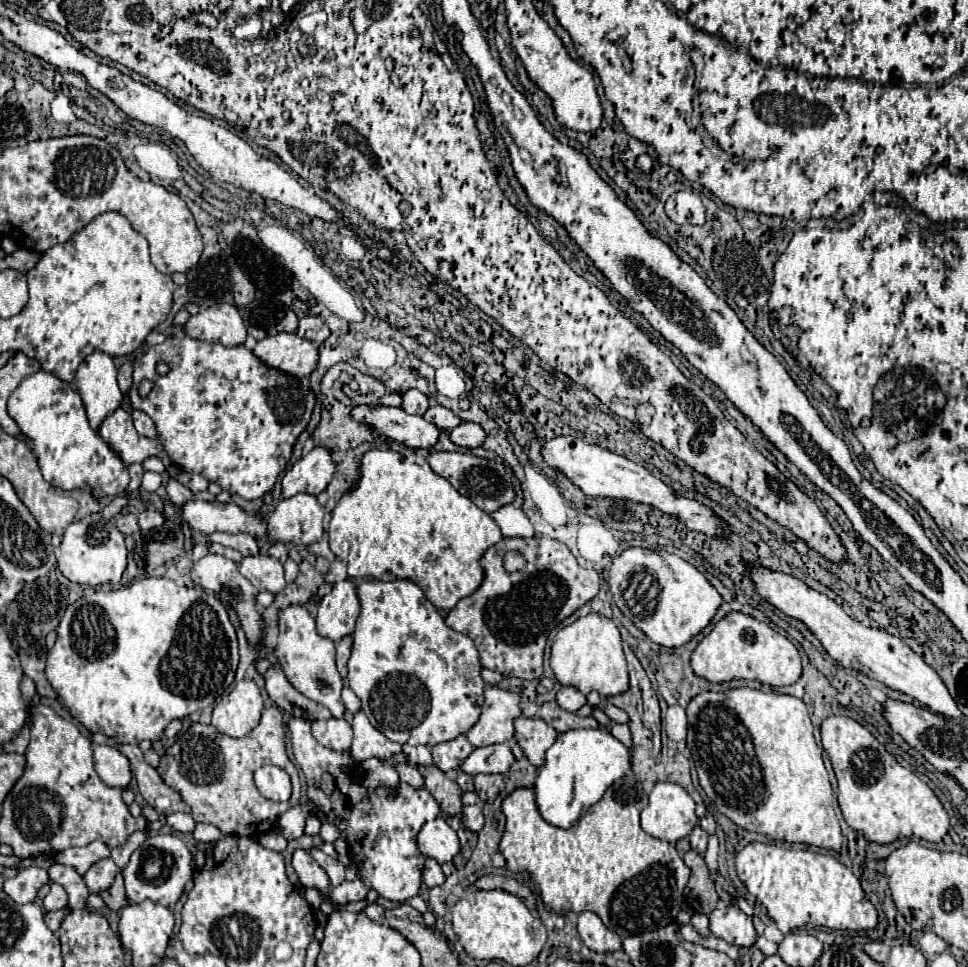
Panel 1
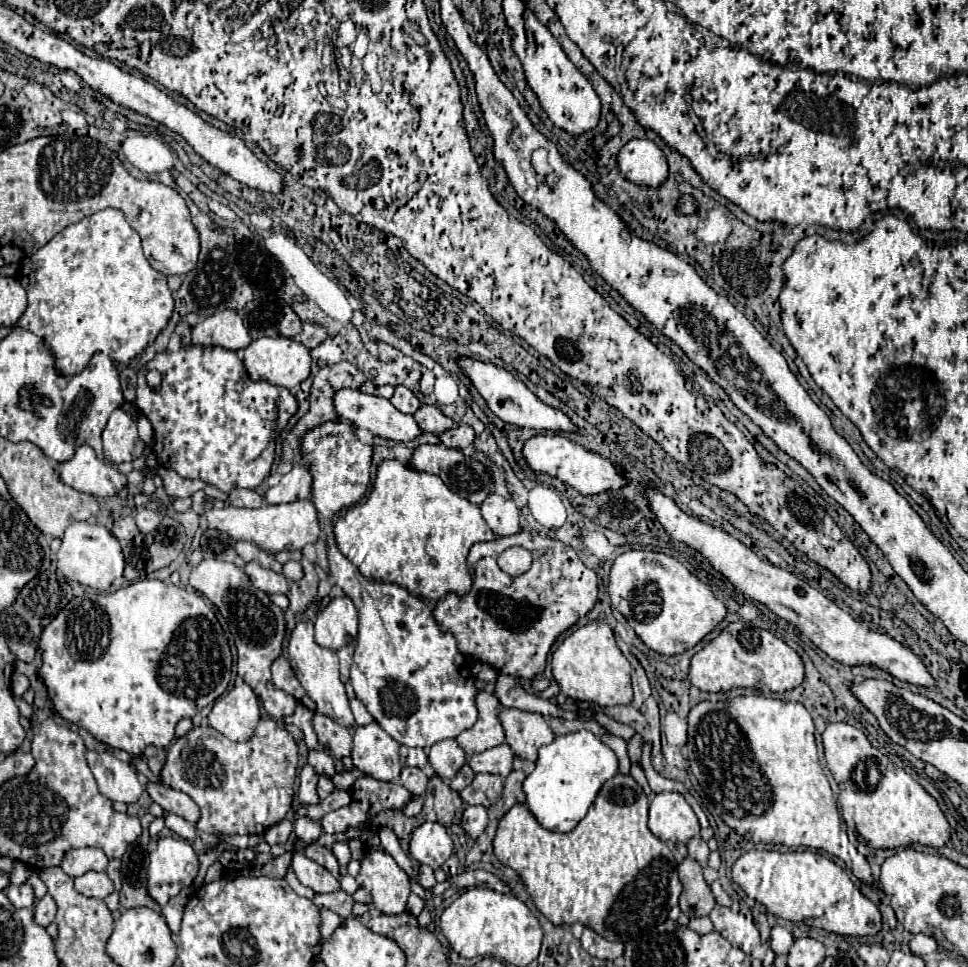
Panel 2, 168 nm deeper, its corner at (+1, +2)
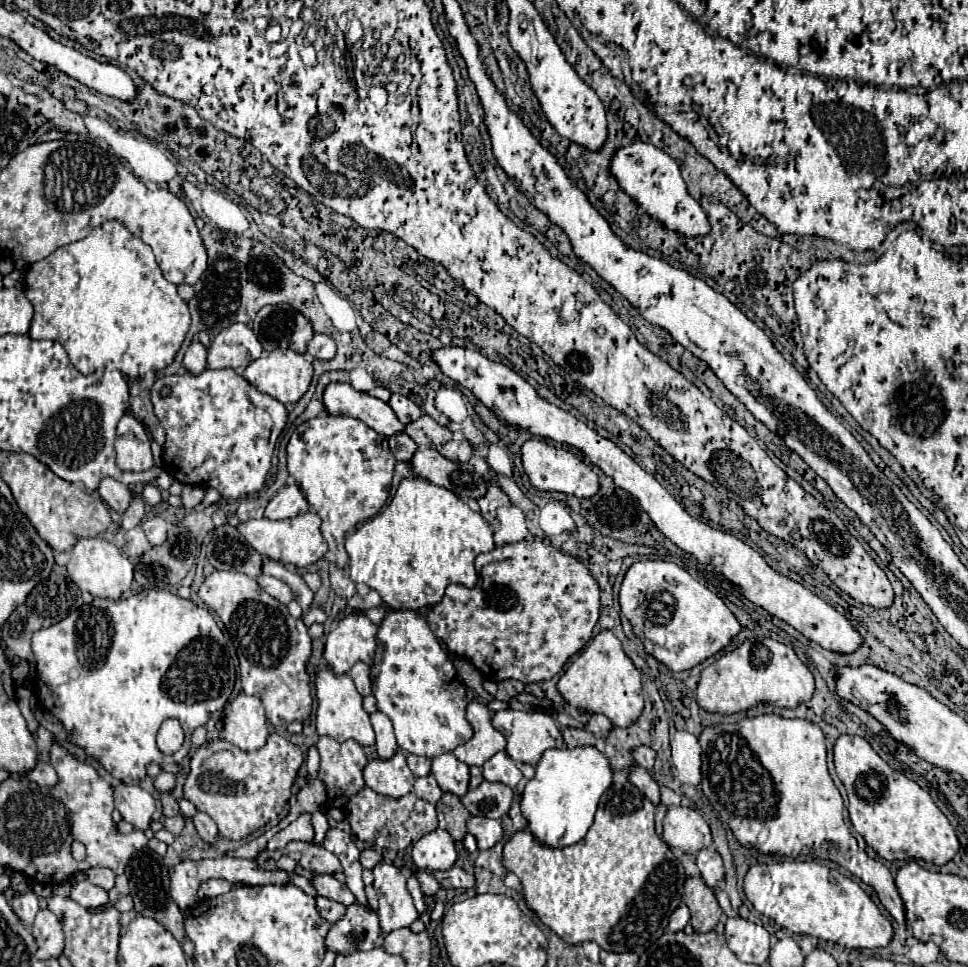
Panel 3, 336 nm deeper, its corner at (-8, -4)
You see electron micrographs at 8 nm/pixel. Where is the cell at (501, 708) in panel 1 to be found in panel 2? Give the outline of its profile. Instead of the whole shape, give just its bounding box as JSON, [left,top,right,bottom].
[456,692,504,756]

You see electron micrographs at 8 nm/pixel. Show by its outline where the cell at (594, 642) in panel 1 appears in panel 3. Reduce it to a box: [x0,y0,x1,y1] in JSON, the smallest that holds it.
[557,630,643,728]

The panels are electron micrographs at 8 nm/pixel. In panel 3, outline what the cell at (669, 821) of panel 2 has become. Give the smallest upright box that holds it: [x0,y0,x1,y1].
[663,806,711,854]

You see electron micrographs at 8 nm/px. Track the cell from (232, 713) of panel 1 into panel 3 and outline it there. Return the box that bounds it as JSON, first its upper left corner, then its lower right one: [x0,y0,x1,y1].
[219,694,269,750]

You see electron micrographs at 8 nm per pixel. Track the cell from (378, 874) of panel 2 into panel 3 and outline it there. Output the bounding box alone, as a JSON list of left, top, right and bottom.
[373,862,419,934]

